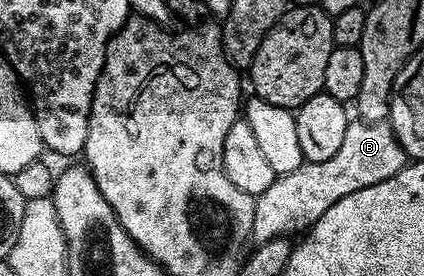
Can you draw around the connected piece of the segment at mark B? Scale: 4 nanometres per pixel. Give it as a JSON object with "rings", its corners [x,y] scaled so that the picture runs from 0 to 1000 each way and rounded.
{"rings":[[[828,435],[821,475],[811,475],[811,518],[802,518],[802,547],[792,547],[783,576],[764,576],[764,591],[722,583],[698,605],[698,620],[649,638],[642,678],[632,678],[623,707],[599,717],[592,862],[616,880],[684,844],[710,848],[750,804],[783,736],[802,736],[802,721],[830,707],[830,692],[925,649],[960,583],[948,522],[910,438]]]}

